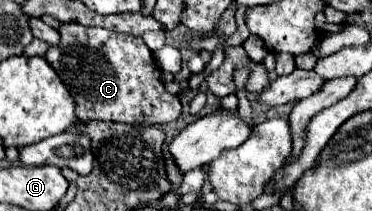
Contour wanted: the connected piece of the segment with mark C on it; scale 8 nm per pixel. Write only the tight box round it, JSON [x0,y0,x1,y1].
[45,22,181,124]

